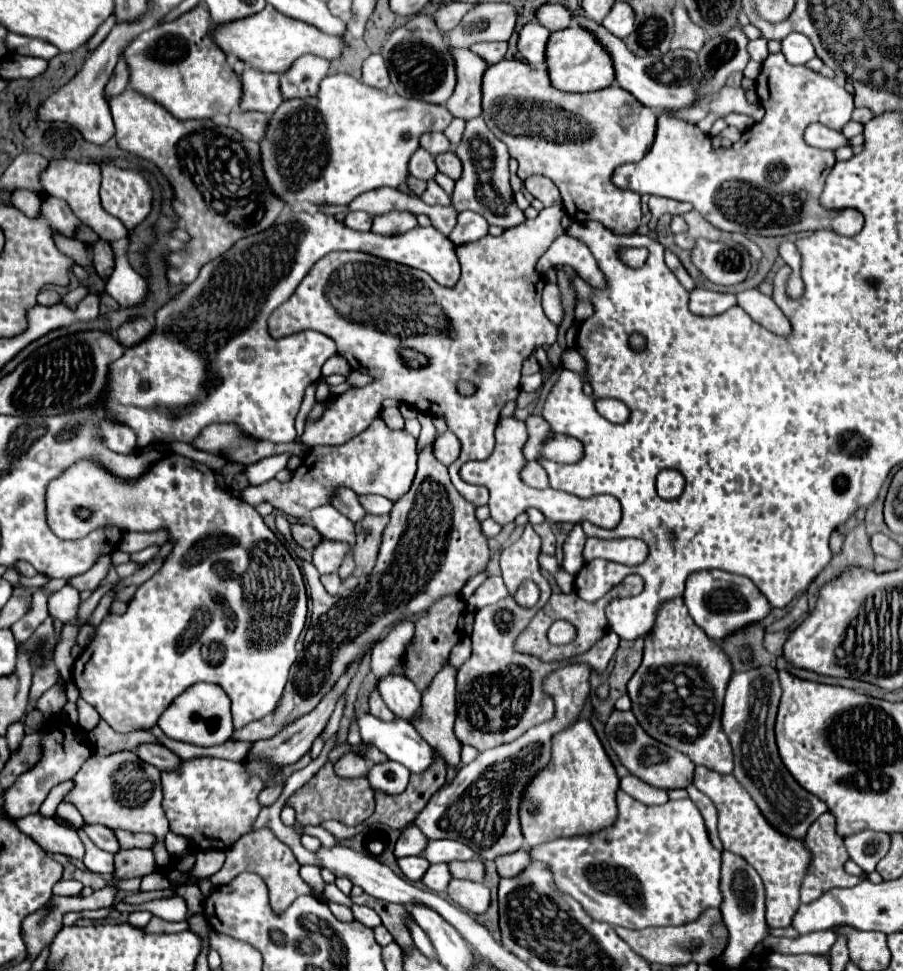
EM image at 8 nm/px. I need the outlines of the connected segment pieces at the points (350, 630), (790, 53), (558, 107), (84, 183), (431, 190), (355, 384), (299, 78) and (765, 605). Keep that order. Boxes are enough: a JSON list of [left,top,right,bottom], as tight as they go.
[[232,431,490,739],[782,33,816,65],[482,59,656,233],[42,159,128,241],[420,181,450,205],[346,371,372,388],[280,55,330,99],[684,569,772,641]]

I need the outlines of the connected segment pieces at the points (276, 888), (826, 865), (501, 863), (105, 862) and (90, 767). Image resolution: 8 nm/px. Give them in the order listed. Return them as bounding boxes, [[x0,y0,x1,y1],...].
[[210,827,352,921],[802,813,864,903],[496,847,530,877],[80,833,114,875],[64,751,172,871]]

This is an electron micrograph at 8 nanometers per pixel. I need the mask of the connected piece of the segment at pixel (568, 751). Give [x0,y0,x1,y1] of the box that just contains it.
[520,719,618,847]

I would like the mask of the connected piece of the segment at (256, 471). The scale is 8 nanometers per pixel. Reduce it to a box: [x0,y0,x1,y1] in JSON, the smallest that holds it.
[244,453,290,485]

